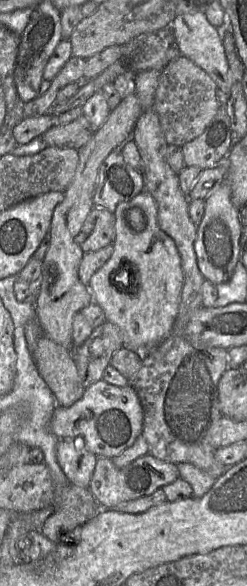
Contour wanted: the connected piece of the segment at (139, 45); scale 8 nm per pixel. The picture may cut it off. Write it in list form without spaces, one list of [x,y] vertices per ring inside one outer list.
[[[170,27],[139,35],[120,47],[121,54],[112,65],[95,78],[83,82],[78,92],[69,100],[61,104],[54,104],[53,107],[50,108],[49,114],[59,116],[68,110],[82,107],[91,96],[97,92],[102,92],[102,88],[106,84],[113,83],[119,75],[127,74],[135,77],[137,74],[144,71],[164,69],[168,63],[181,56]]]

